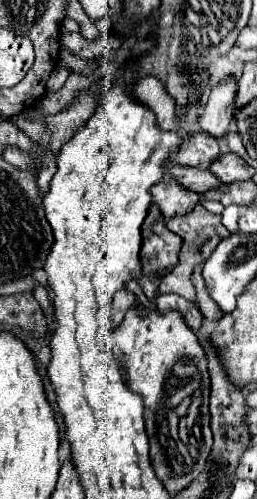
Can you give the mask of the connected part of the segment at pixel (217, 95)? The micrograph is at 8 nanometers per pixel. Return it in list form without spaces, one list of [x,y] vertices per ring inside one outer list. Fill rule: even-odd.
[[[223,79],[217,87],[213,87],[209,101],[199,117],[199,131],[221,139],[229,133],[231,115],[233,115],[233,99],[235,99],[237,81]]]

